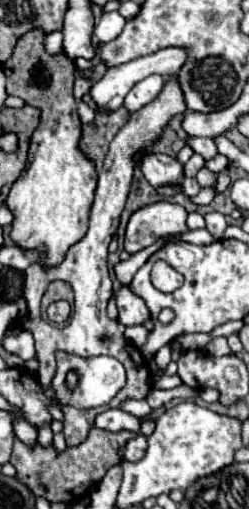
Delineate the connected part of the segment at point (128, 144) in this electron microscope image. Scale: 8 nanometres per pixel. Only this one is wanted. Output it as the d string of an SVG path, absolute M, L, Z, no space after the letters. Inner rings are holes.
M170 74L166 78L164 88L160 90L160 94L144 108L136 110L136 114L132 114L132 118L128 120L128 124L116 134L116 138L110 144L108 156L104 160L104 166L98 174L98 190L96 190L96 198L92 204L92 212L90 212L90 228L86 232L86 236L76 242L74 246L70 246L70 250L66 252L64 260L56 266L46 266L42 262L34 262L30 268L26 268L26 282L24 282L24 296L28 300L28 314L20 320L22 328L30 330L34 334L36 340L36 356L40 360L40 368L38 368L38 378L44 386L50 386L50 380L54 376L56 370L56 360L54 360L54 352L56 350L64 350L68 354L80 356L80 358L96 358L100 354L106 356L114 356L116 360L120 360L126 368L128 380L124 390L120 390L110 404L100 406L100 408L90 408L90 410L78 410L72 406L64 406L64 438L66 438L66 446L78 446L80 442L84 442L84 438L88 438L88 430L94 428L94 418L108 410L108 408L120 408L124 400L144 400L148 396L148 392L152 390L152 378L150 378L150 370L148 370L148 362L142 356L142 352L134 346L128 344L128 340L124 338L124 326L118 320L108 318L106 314L106 304L108 298L112 296L112 280L108 274L108 264L106 264L106 256L108 256L108 244L112 234L118 228L120 222L120 212L126 204L126 196L130 190L130 182L132 182L132 170L136 166L136 154L140 150L148 150L150 144L160 136L162 128L168 124L168 120L174 114L182 114L186 112L184 106L184 94L180 94L180 82L176 82L176 74ZM52 280L66 280L72 290L74 290L74 298L76 298L76 310L74 310L74 318L70 320L70 324L66 328L50 328L48 322L44 322L40 318L40 298L46 290L46 286Z

